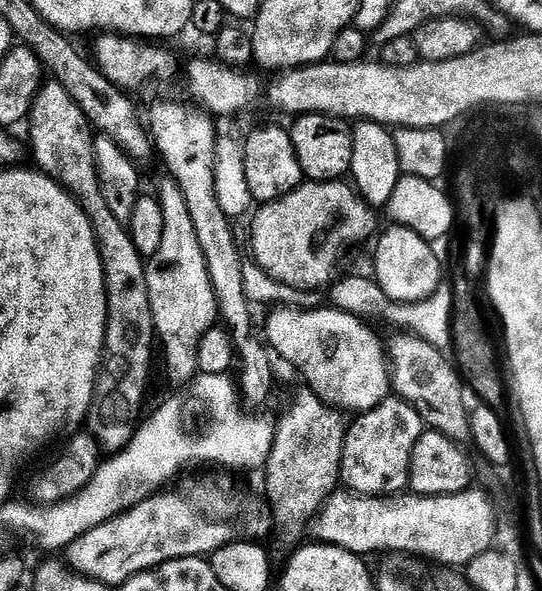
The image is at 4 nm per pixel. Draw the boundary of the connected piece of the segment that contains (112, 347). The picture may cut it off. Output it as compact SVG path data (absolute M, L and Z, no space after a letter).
M42 83L37 97L33 99L28 124L28 143L31 145L31 156L37 159L36 167L44 175L58 181L87 214L103 262L107 290L105 351L97 388L93 391L87 428L102 453L116 454L123 451L137 433L137 425L143 416L141 407L145 404L145 391L149 388L149 371L153 368L155 329L145 273L147 260L139 254L139 250L135 250L135 242L127 226L111 214L107 198L103 198L97 173L97 155L93 153L95 129L83 110L79 110L75 98L71 98L61 84Z

